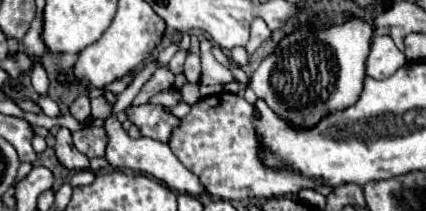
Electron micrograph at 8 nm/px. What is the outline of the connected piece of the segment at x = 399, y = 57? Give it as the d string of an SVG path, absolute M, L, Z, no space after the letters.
M377 36L371 46L371 54L369 54L369 62L367 62L367 70L369 72L375 70L375 80L389 78L403 64L405 64L405 54L399 52L399 48L391 40L391 36Z

